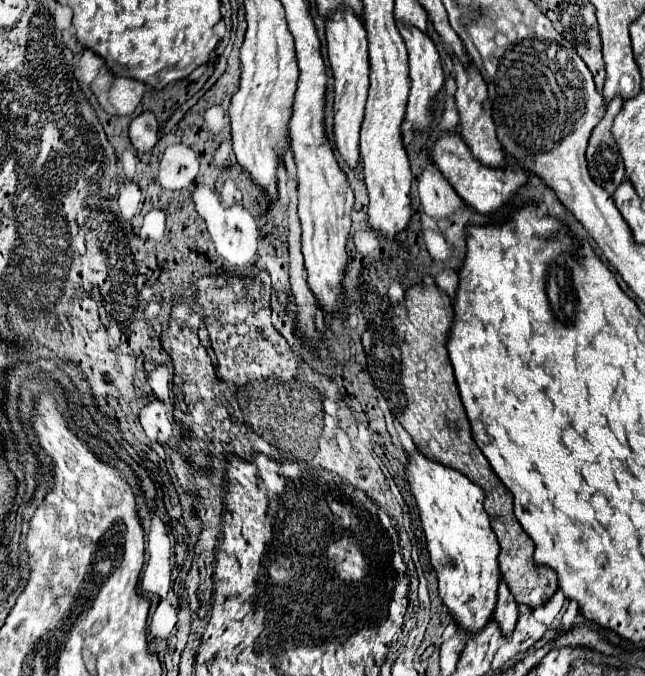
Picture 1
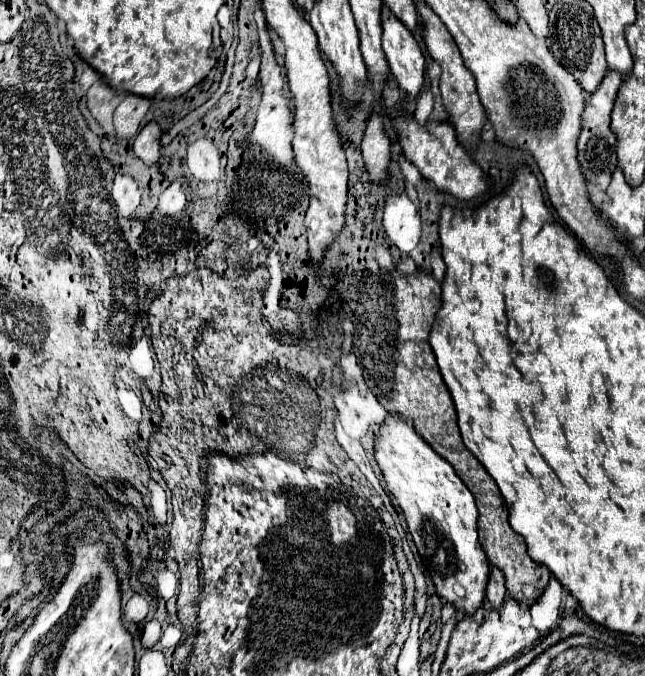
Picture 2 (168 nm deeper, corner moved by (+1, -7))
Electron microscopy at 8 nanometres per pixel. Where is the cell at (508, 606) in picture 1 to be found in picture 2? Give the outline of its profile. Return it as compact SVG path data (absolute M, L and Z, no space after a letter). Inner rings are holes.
M490 565L490 575L488 575L488 585L486 585L486 597L492 603L492 607L500 605L504 601L506 587L504 587L504 575L498 567Z

